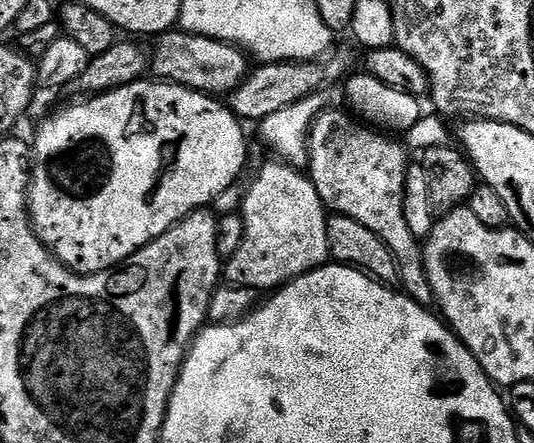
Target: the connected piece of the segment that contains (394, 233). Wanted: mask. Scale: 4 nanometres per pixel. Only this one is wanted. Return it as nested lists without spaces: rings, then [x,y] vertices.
[[[324,109],[311,123],[311,130],[307,133],[307,162],[311,167],[309,178],[321,197],[324,208],[330,209],[336,215],[344,215],[369,229],[387,246],[389,253],[395,258],[399,270],[398,286],[404,295],[411,296],[416,303],[430,308],[435,303],[435,294],[429,285],[429,277],[425,273],[423,248],[420,240],[409,233],[409,224],[405,222],[405,179],[407,177],[407,151],[398,143],[398,138],[384,133],[362,121],[354,114],[343,111]]]

